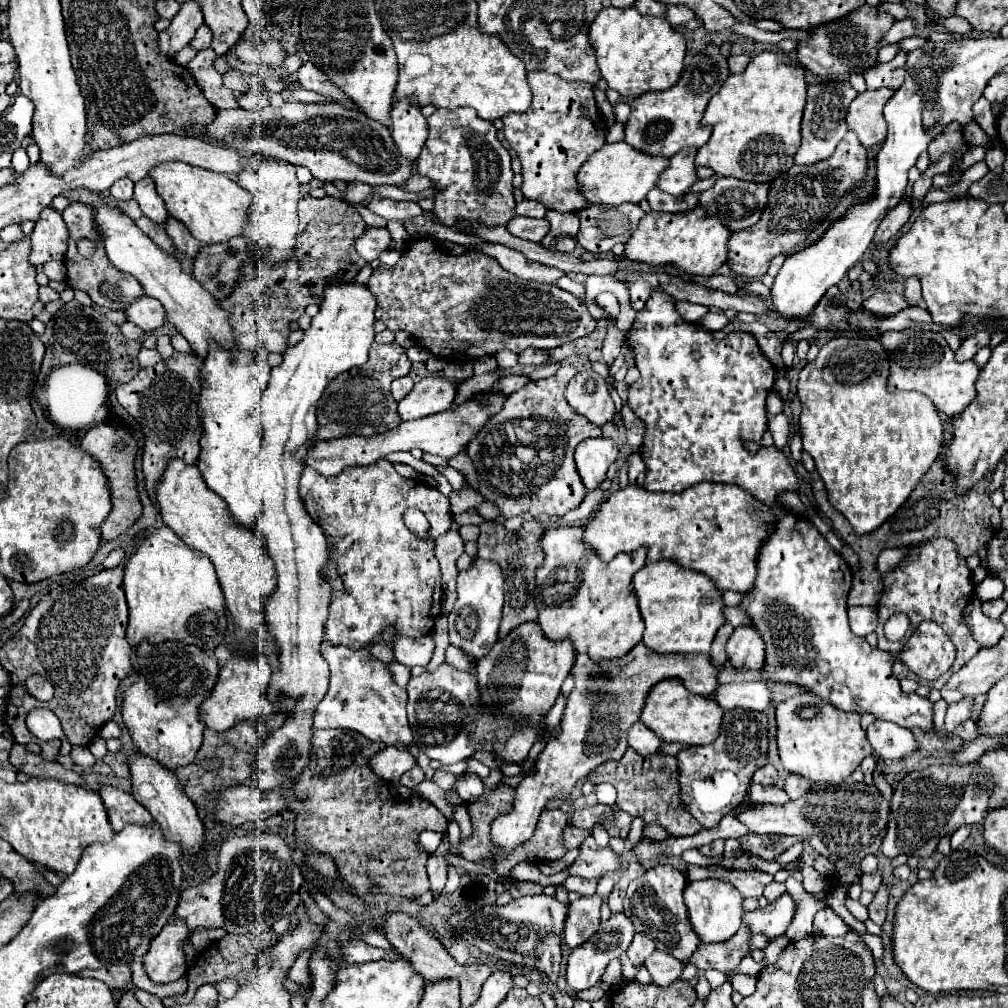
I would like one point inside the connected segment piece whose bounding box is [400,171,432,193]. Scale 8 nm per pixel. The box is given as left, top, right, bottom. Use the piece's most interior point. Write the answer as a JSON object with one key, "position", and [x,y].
{"position":[416,183]}

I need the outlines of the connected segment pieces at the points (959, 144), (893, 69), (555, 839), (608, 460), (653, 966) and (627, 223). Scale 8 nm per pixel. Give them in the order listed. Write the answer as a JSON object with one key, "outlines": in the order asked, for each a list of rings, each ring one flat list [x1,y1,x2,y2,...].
{"outlines":[[[956,121,948,123,942,129,942,133,932,139,932,145,928,145,928,153,932,161,936,161,946,151,958,151,958,157,962,157,966,149,968,145,964,145,964,139,962,139,962,125]],[[900,51,892,61,876,65,876,69,868,69,864,73,866,89,898,89,904,83,904,63,906,63,906,51]],[[560,809,544,811,540,815,538,827,534,831,534,837,528,839,524,845,520,845,516,851,502,855,496,859,494,871,498,875,506,875,514,865,526,861,526,863,540,863,540,861,554,861,560,859,566,849,562,847,562,829,566,827,568,819,566,813]],[[586,439,576,447,576,467,586,491,598,489,606,479,608,467,616,461,618,447,612,439]],[[654,951,654,953,644,961,644,967,650,971,654,983,664,987,664,985,674,983,674,981,680,977,684,963,676,961,674,957,668,957,668,953,664,953,664,951]],[[592,205,580,213,576,241,590,253,608,253,616,243,626,243,636,231,644,211,640,205]]]}

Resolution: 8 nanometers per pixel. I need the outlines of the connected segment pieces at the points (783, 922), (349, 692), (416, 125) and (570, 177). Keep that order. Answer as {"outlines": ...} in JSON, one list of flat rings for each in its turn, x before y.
{"outlines":[[[788,893,768,903,766,909,750,911,744,915,744,923,752,927,752,933,766,933,770,939,784,935,794,917,794,901]],[[322,643,320,653,330,665,330,685,314,711,314,729,350,729,384,745,414,743,406,719,406,689,394,683,386,663,372,659,368,649,352,651,330,643]],[[402,99,394,105,390,119,392,119,390,133,396,147,404,157,416,161,426,141,426,119,420,113,420,107,410,105,408,99]],[[528,73,532,105,524,113,510,113,502,119,504,135,522,163,522,193,540,201,546,209,572,213,584,207,578,193,576,173,582,163,604,145,606,123,596,109,594,91,580,81,564,81,552,73]]]}

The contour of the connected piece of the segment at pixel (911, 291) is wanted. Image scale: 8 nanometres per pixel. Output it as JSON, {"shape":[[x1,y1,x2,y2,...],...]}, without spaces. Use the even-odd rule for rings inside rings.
{"shape":[[908,279,908,281,906,281,904,297,906,297,906,301,908,301,910,307,914,307,914,305,922,305,922,297,920,297,920,283,918,283,918,279]]}

